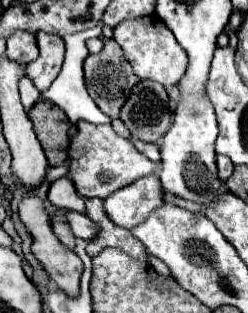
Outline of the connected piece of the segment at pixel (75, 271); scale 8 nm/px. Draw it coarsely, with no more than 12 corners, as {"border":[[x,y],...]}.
{"border":[[27,195],[19,217],[49,277],[77,295],[83,263],[53,235],[43,199]]}

